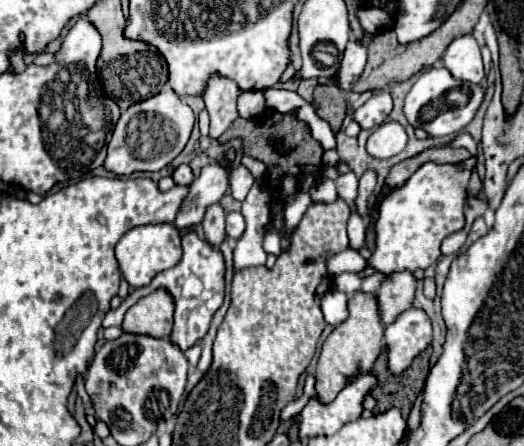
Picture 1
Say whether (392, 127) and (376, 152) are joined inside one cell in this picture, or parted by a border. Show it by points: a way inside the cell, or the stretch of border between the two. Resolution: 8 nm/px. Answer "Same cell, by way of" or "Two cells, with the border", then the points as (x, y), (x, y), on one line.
Same cell, by way of (381, 140)

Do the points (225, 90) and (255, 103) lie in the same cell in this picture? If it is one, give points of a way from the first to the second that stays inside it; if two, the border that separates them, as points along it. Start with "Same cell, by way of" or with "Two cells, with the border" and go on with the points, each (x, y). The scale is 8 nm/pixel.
Two cells, with the border (239, 117), (238, 108), (236, 107), (236, 105), (238, 99), (241, 97), (242, 91)

